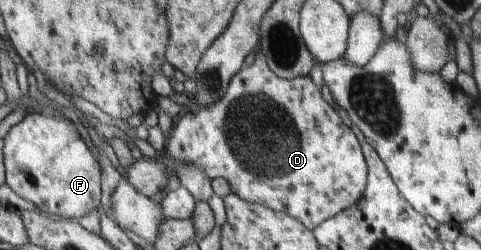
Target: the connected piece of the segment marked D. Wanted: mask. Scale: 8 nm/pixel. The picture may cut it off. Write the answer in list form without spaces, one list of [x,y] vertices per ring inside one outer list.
[[[260,49],[255,52],[253,64],[241,69],[239,74],[233,76],[233,80],[231,84],[229,84],[227,94],[225,94],[224,98],[221,98],[221,100],[215,102],[215,104],[209,104],[209,106],[199,106],[195,114],[190,115],[188,113],[179,120],[176,127],[172,128],[170,137],[168,138],[166,153],[161,155],[161,158],[163,158],[164,155],[171,156],[173,160],[177,160],[177,164],[193,164],[193,166],[197,166],[199,170],[205,170],[209,178],[226,178],[230,182],[232,192],[237,194],[237,196],[241,196],[243,200],[261,204],[277,212],[290,214],[312,231],[326,220],[337,216],[340,212],[357,204],[368,188],[369,168],[362,144],[359,143],[359,138],[355,136],[355,132],[341,120],[341,116],[337,113],[336,108],[333,105],[331,106],[331,104],[323,98],[321,87],[319,88],[310,77],[297,77],[293,80],[285,80],[277,76],[269,66],[267,56],[265,56],[265,53]]]

